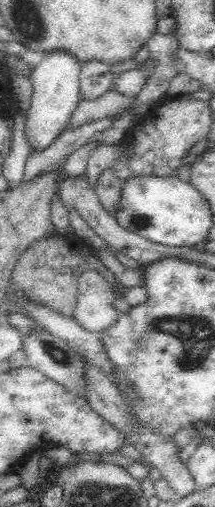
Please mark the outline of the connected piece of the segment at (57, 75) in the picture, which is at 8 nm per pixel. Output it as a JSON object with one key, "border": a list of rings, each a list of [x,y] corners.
{"border":[[[55,50],[45,53],[42,61],[32,71],[33,95],[25,121],[25,136],[31,153],[45,150],[59,134],[65,131],[71,115],[82,100],[80,96],[80,74],[82,64],[71,52]]]}

